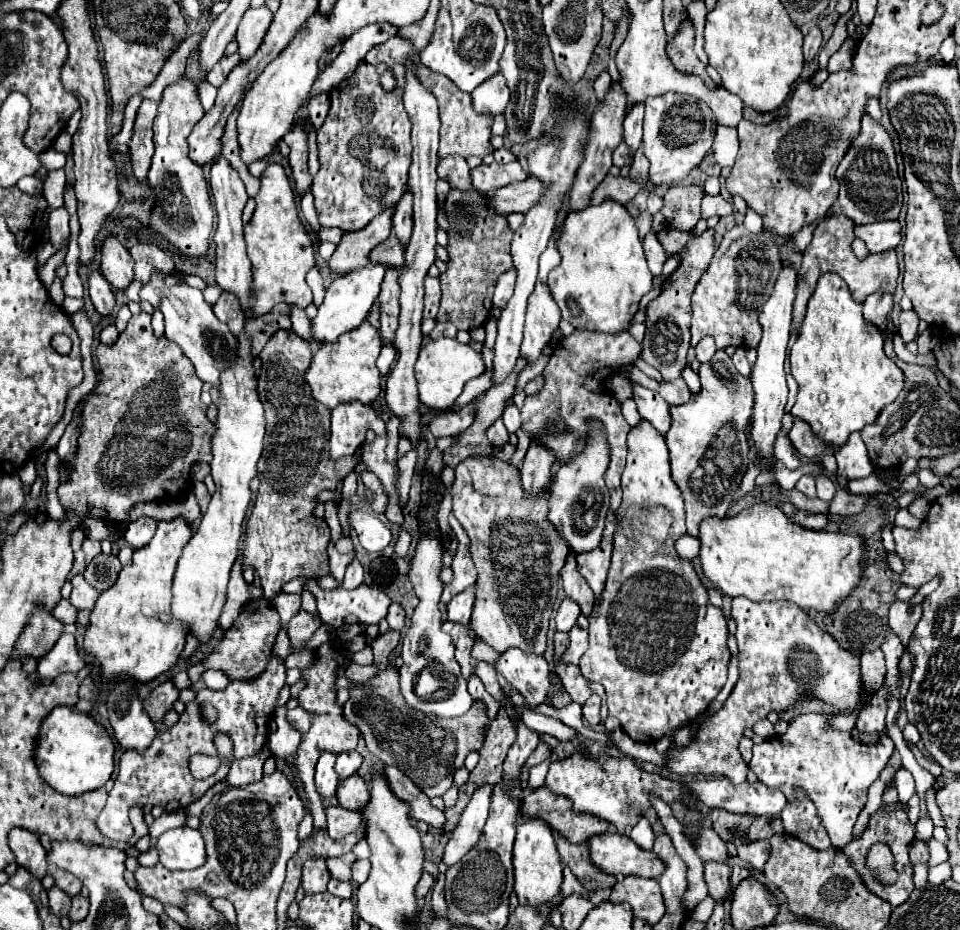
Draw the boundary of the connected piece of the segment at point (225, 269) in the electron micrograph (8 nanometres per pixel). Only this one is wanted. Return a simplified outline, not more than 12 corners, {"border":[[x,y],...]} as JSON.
{"border":[[220,155],[210,169],[218,225],[216,283],[242,307],[252,269],[242,239],[248,201],[238,173]]}

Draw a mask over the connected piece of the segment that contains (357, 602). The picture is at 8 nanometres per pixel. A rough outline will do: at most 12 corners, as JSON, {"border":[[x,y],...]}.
{"border":[[316,579],[304,591],[316,597],[322,621],[336,629],[346,615],[364,625],[386,617],[392,603],[364,583],[328,591]]}

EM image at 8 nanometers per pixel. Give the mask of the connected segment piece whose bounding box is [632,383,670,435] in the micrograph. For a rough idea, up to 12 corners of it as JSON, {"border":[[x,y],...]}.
{"border":[[632,383],[638,413],[656,431],[670,429],[670,405]]}

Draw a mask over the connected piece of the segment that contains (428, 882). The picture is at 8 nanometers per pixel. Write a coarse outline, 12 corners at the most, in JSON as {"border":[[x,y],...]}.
{"border":[[424,873],[416,885],[416,899],[426,897],[434,877]]}

